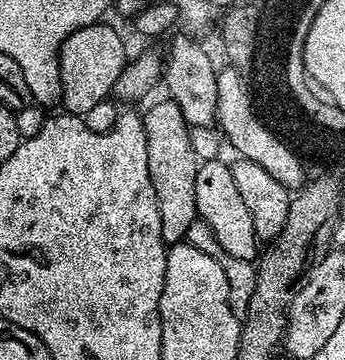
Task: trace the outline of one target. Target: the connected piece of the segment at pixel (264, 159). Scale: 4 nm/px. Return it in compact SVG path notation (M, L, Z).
M229 65L223 66L221 70L218 72L218 118L216 120L217 126L220 128L222 126L221 134L224 136L226 134L226 139L228 142L231 143L232 146L235 147L236 150L238 150L237 154L241 156L241 158L247 159L248 161L256 161L256 165L263 166L264 169L268 169L268 173L272 173L272 177L276 177L276 181L280 181L280 185L284 185L287 187L287 189L297 189L302 186L304 180L307 178L306 171L304 168L302 168L302 163L300 160L298 160L298 155L296 152L293 151L292 148L289 147L288 144L285 143L282 139L277 139L276 136L273 135L272 132L269 131L268 128L265 127L264 124L262 124L262 119L260 116L257 115L256 112L254 112L254 103L252 100L250 100L250 95L248 92L246 92L246 82L247 80L242 76L242 74L239 73L239 71L236 70L236 68L231 67Z

